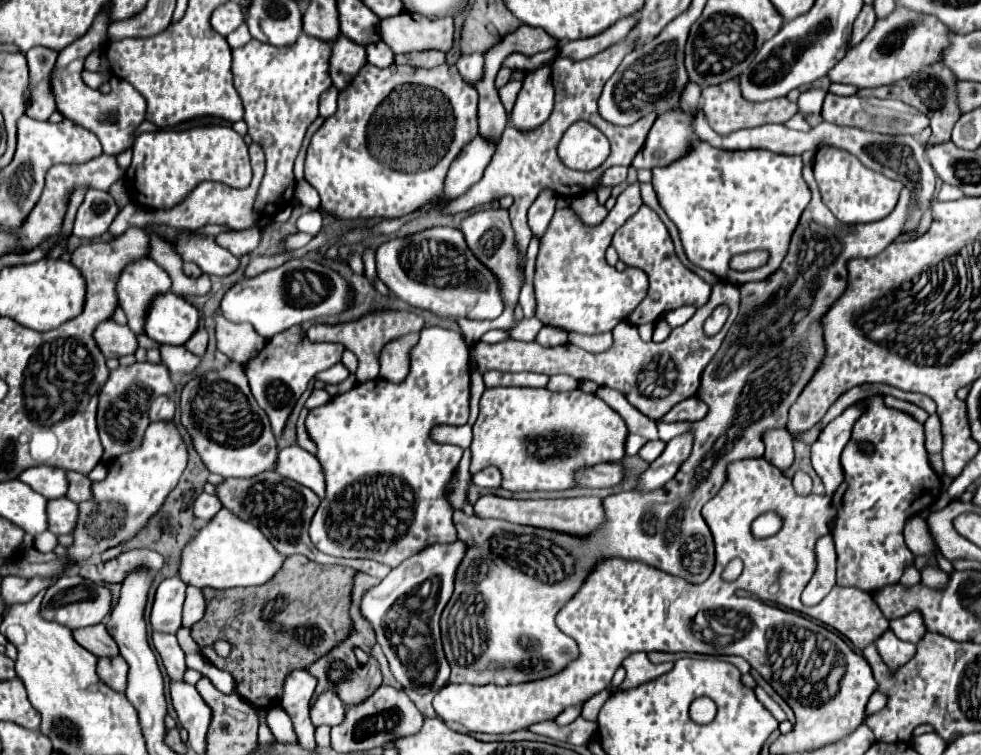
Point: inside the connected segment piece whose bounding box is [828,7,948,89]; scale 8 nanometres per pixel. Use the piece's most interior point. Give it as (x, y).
(900, 44)

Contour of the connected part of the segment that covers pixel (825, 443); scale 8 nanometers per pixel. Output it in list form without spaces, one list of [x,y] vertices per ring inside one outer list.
[[[852,405],[840,417],[836,417],[818,437],[818,441],[811,445],[810,459],[814,471],[820,475],[826,487],[826,495],[830,497],[842,479],[840,469],[840,451],[850,441],[852,423],[858,419],[862,407]]]

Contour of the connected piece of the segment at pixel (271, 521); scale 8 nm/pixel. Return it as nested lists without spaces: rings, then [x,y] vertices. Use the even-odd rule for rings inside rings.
[[[264,473],[264,475],[256,475],[252,479],[226,479],[224,483],[218,485],[218,499],[222,501],[222,505],[226,509],[230,509],[232,513],[240,515],[242,519],[252,521],[256,527],[260,527],[260,531],[270,539],[270,543],[282,553],[282,555],[306,555],[308,559],[316,561],[316,563],[336,563],[336,565],[350,565],[362,573],[368,573],[372,577],[384,579],[384,575],[388,575],[392,569],[388,565],[382,565],[378,561],[368,561],[368,559],[344,559],[344,557],[330,557],[324,555],[322,551],[318,551],[314,547],[314,543],[310,541],[308,535],[308,527],[310,521],[320,505],[320,499],[316,497],[314,491],[310,491],[308,487],[292,481],[292,479],[284,479],[278,473]]]

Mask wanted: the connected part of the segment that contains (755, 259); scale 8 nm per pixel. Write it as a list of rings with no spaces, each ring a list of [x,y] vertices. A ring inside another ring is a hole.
[[[752,251],[752,253],[742,253],[732,257],[732,267],[738,271],[744,269],[756,269],[760,267],[764,261],[768,261],[768,253],[766,251]]]

